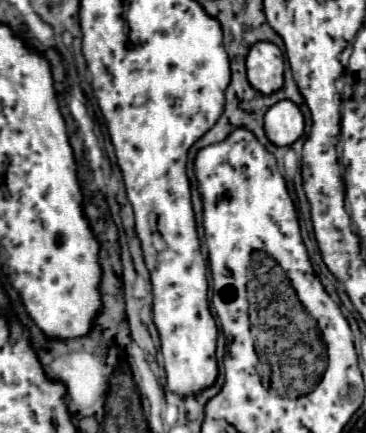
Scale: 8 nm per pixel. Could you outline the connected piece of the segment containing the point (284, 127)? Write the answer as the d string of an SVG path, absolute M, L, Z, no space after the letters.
M278 101L264 115L264 131L274 145L292 145L304 133L304 117L292 101Z

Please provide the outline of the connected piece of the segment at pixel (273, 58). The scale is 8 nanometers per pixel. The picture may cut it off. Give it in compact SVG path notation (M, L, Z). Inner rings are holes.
M256 43L252 45L248 57L248 81L262 95L276 93L284 85L284 57L274 43Z

